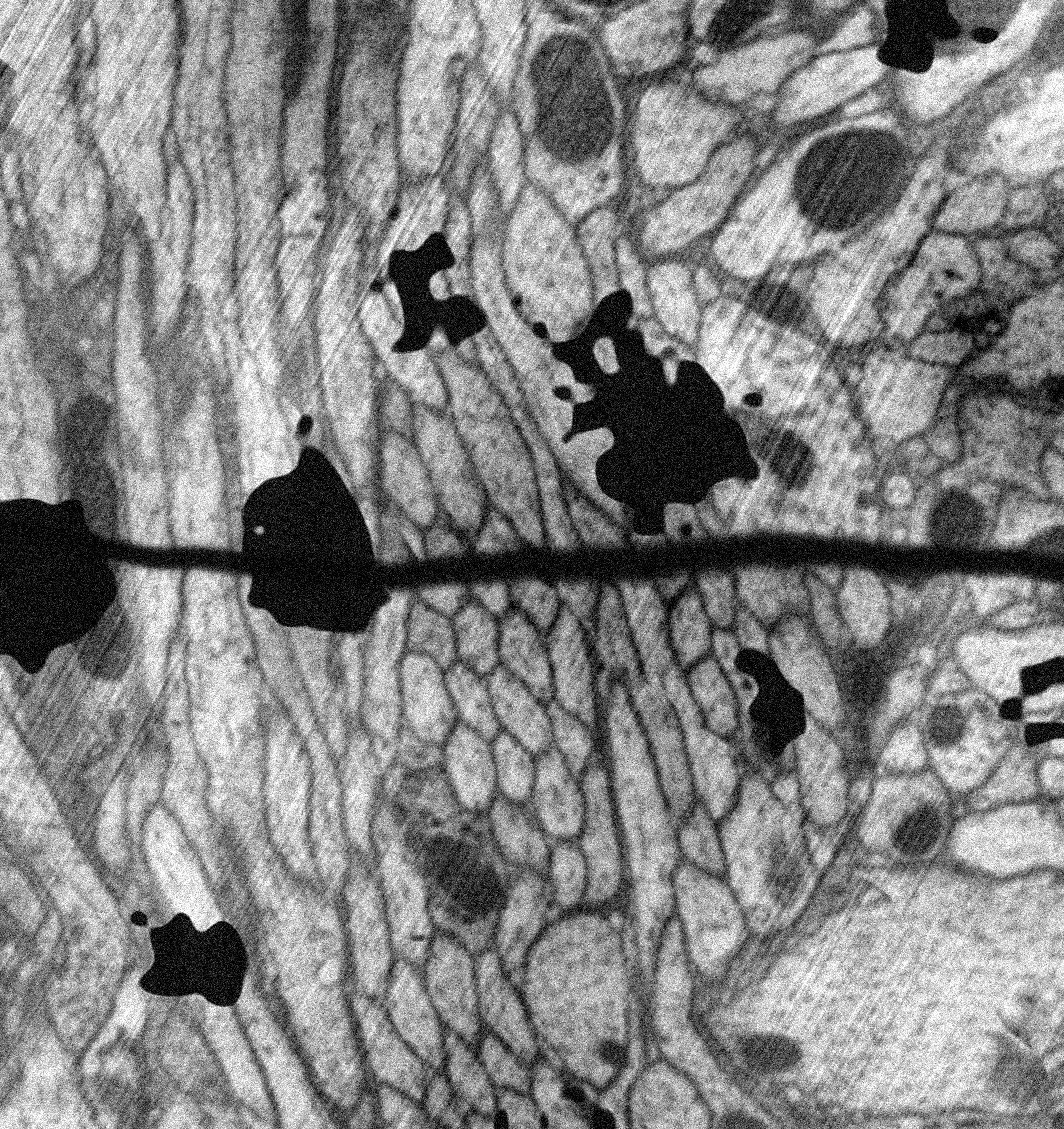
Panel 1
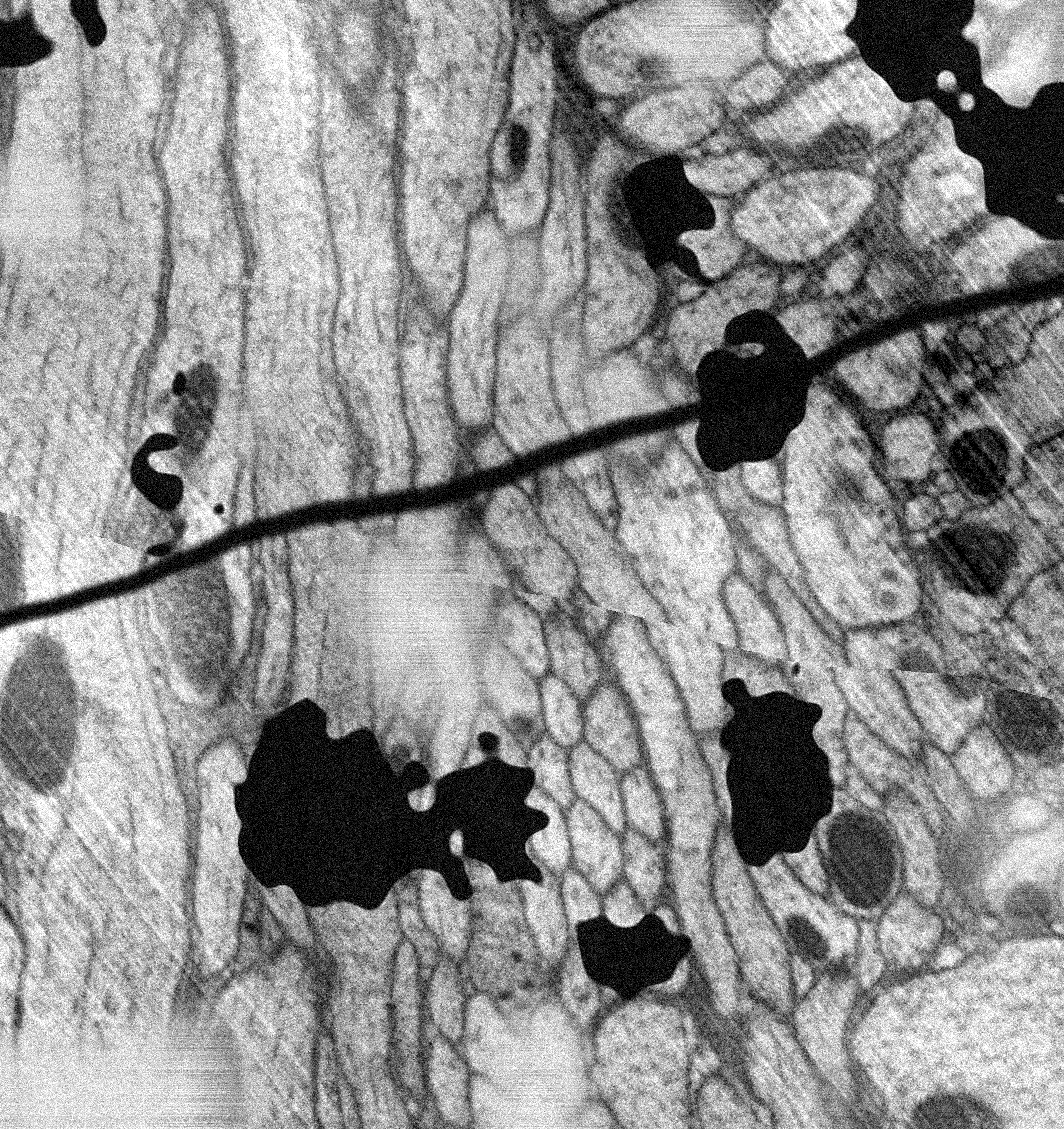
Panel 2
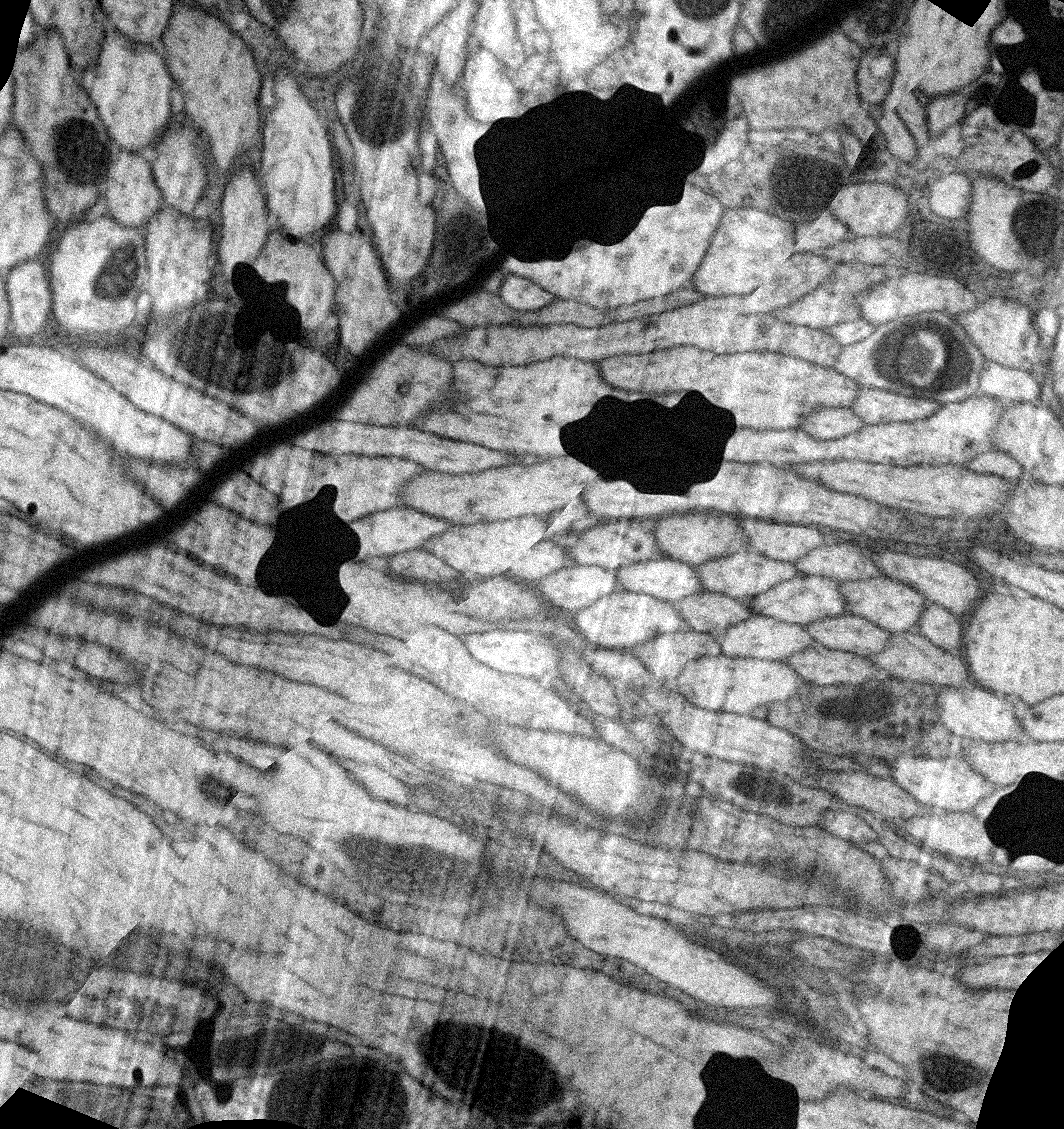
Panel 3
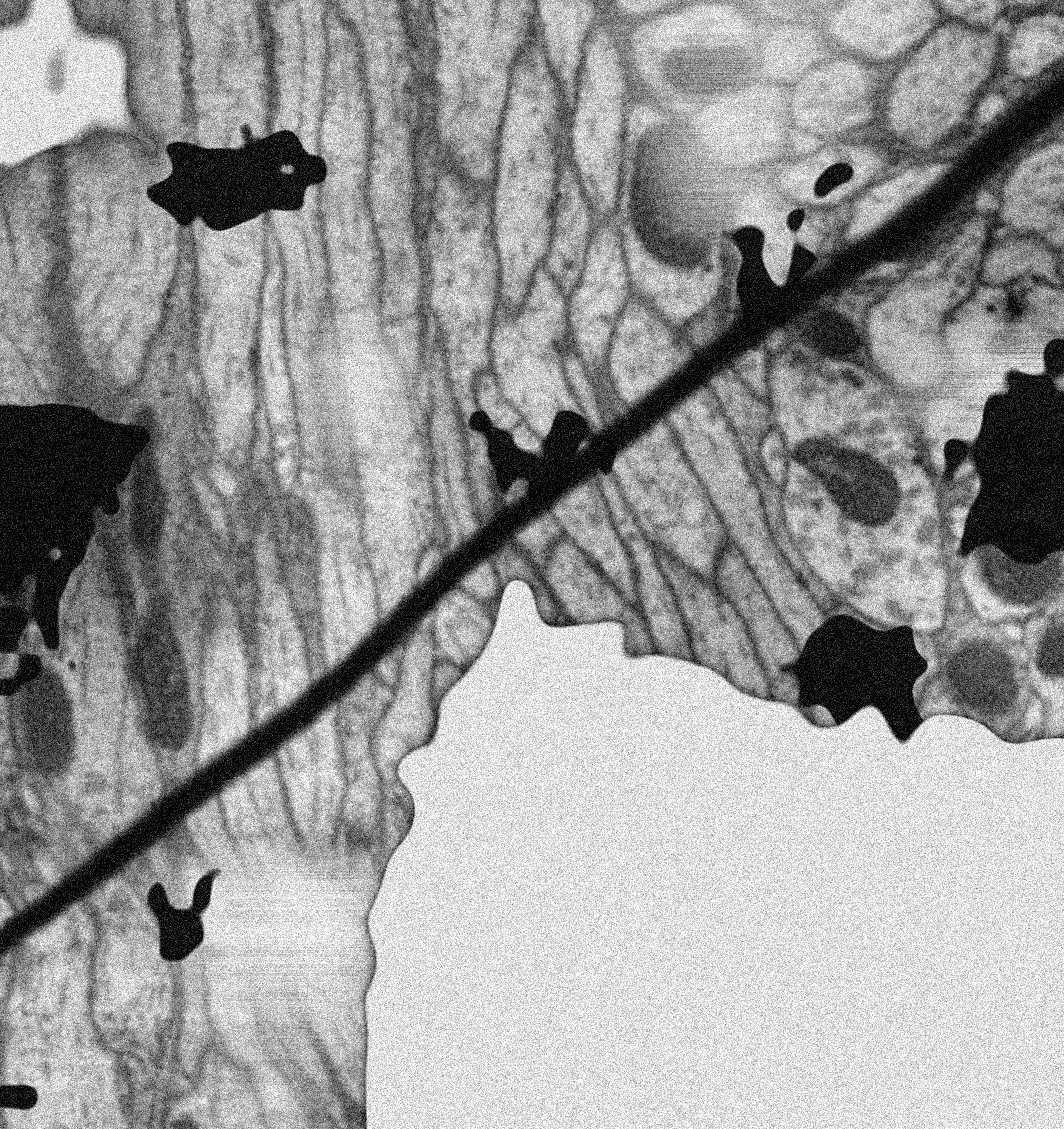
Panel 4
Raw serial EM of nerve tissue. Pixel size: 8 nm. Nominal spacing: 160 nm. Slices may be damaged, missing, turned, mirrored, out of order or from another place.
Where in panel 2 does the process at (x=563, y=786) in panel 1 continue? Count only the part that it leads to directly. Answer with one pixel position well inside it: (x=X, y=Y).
(x=626, y=922)

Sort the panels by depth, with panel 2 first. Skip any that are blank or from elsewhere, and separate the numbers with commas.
2, 3, 4, 1

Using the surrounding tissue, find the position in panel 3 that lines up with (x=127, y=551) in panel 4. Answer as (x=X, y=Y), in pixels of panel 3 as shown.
(x=362, y=912)

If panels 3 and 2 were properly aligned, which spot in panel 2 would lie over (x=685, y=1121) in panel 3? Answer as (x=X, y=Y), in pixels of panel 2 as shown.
(x=68, y=903)

